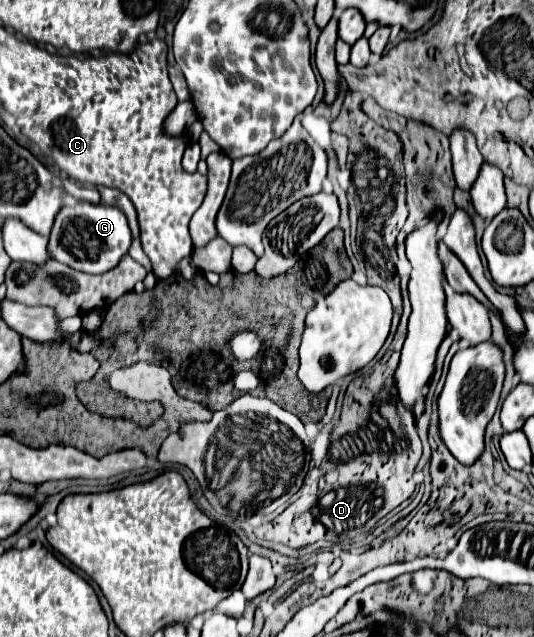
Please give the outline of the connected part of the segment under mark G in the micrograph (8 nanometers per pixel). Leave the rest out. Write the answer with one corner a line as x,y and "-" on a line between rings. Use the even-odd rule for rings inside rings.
79,201
75,207
63,207
55,219
49,237
49,249
53,259
69,265
75,271
93,275
113,269
121,261
121,257
129,251
129,245
131,245
131,229
127,225
125,213
117,205
101,205
101,203
93,205
85,201

